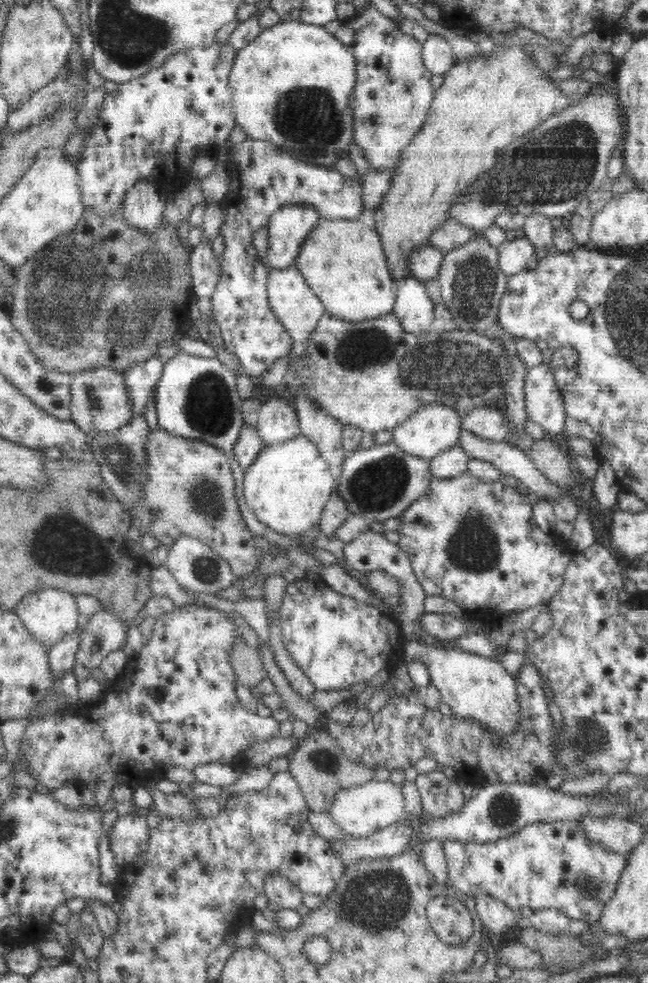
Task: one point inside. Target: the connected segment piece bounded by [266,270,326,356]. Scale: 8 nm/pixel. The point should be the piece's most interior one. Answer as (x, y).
(296, 306)

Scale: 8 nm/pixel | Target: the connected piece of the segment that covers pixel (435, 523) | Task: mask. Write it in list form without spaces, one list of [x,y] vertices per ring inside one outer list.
[[[462,473],[460,476],[448,478],[435,478],[430,481],[428,490],[424,492],[418,500],[415,500],[402,514],[401,526],[397,530],[399,533],[398,545],[410,557],[411,567],[413,568],[417,581],[422,586],[427,596],[440,596],[452,600],[463,609],[464,613],[484,612],[484,614],[494,613],[503,619],[512,618],[516,613],[523,612],[531,607],[550,602],[552,596],[560,590],[564,584],[565,570],[572,562],[572,554],[564,552],[556,542],[550,537],[549,533],[544,532],[534,520],[533,507],[525,499],[525,495],[518,493],[516,488],[507,486],[503,481],[482,481],[476,476]]]

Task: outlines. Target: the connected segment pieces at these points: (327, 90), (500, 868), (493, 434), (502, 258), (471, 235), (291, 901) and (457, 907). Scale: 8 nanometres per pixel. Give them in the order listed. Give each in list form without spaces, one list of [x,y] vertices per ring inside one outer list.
[[[280,20],[237,51],[229,74],[233,120],[250,139],[272,142],[296,159],[304,158],[300,154],[312,154],[316,150],[322,154],[347,151],[349,145],[355,142],[352,100],[356,79],[356,61],[352,49],[346,47],[336,35],[328,33],[324,26],[306,24],[302,20]]]
[[[557,820],[528,823],[512,836],[500,842],[476,844],[474,841],[448,839],[443,842],[450,885],[472,897],[486,893],[504,902],[514,912],[554,908],[561,910],[570,920],[591,923],[601,917],[604,905],[613,897],[614,889],[624,874],[627,855],[618,854],[590,842],[577,821]]]
[[[497,407],[472,409],[462,415],[461,426],[480,436],[480,439],[502,442],[508,434],[507,422]]]
[[[525,236],[511,242],[505,241],[497,250],[499,267],[507,277],[526,270],[528,261],[536,254],[536,248]]]
[[[448,219],[430,233],[429,240],[433,248],[442,252],[450,252],[450,250],[470,242],[470,240],[475,239],[480,234],[480,232],[464,226],[457,220]]]
[[[268,875],[264,882],[264,892],[272,908],[297,909],[303,905],[303,892],[293,882],[282,875]]]
[[[438,895],[428,901],[425,913],[434,932],[450,945],[464,942],[473,931],[471,912],[463,902]]]

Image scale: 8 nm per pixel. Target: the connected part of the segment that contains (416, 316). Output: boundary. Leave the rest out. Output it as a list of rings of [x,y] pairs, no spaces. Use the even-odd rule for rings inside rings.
[[[410,275],[400,279],[395,289],[397,297],[393,313],[398,317],[402,329],[416,335],[430,332],[435,305],[424,289],[424,282]]]

